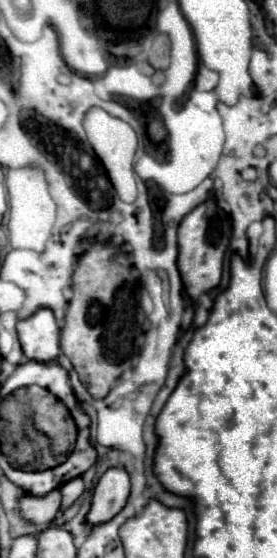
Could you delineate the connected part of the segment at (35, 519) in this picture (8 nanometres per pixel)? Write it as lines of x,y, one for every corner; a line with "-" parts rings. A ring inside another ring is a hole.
59,490
43,496
43,498
23,496
19,500
21,518
25,518
29,524
37,524
37,526
53,522
59,508
61,508
61,492

